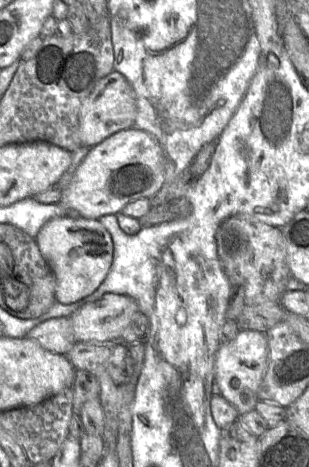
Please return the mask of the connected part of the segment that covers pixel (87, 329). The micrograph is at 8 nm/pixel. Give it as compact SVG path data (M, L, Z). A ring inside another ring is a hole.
M107 293L71 314L77 342L111 342L121 337L124 329L139 312L132 297Z

